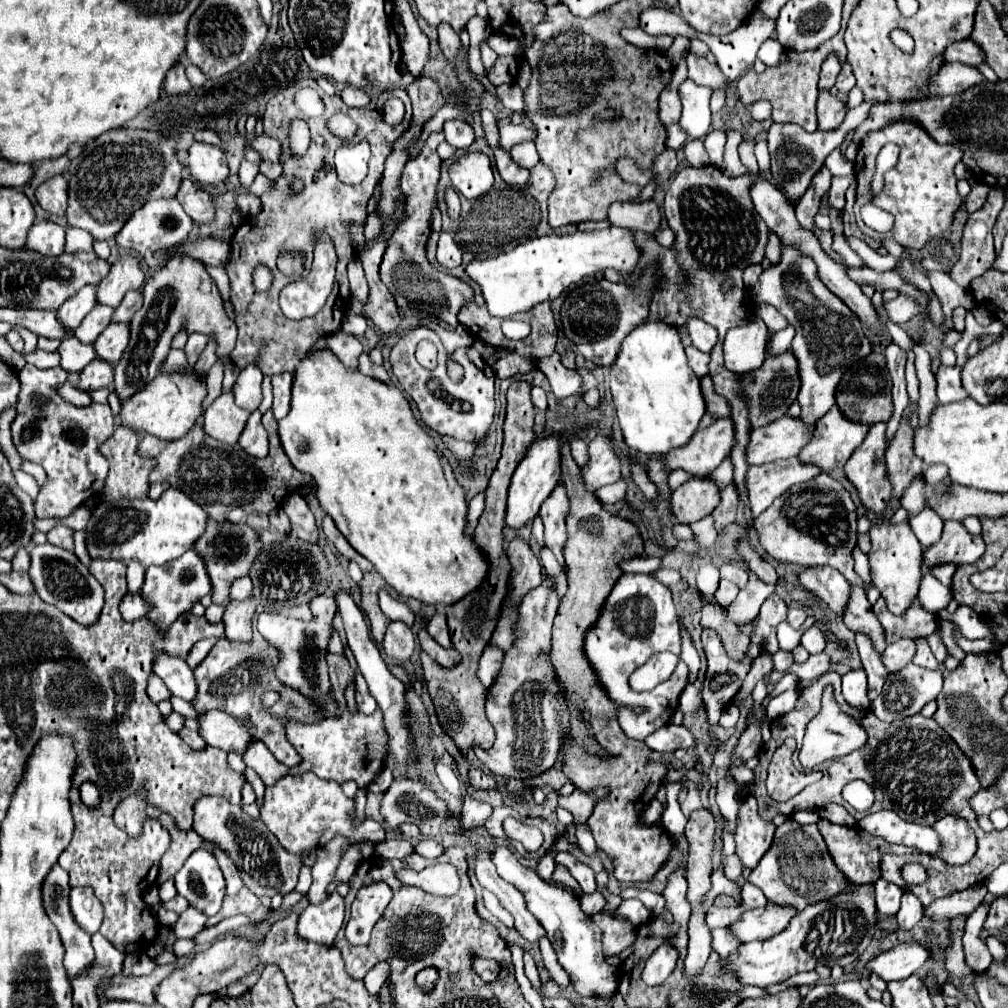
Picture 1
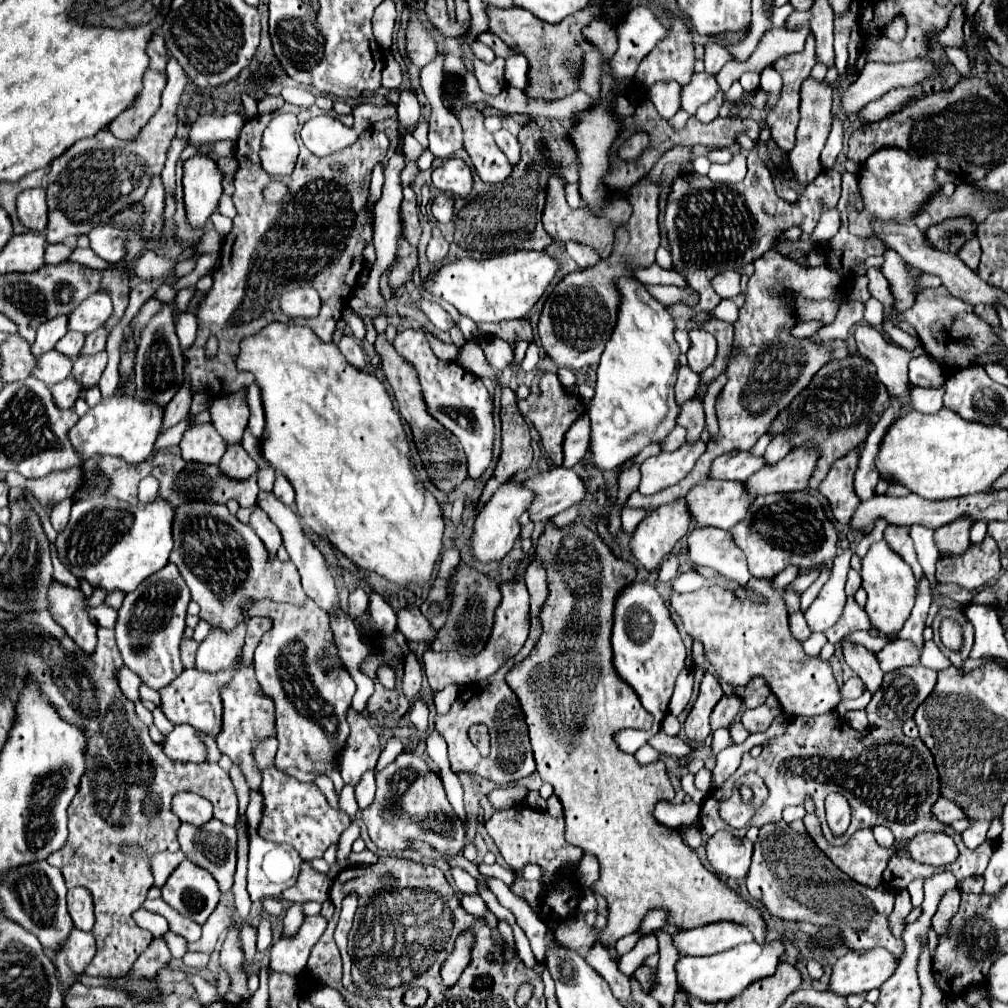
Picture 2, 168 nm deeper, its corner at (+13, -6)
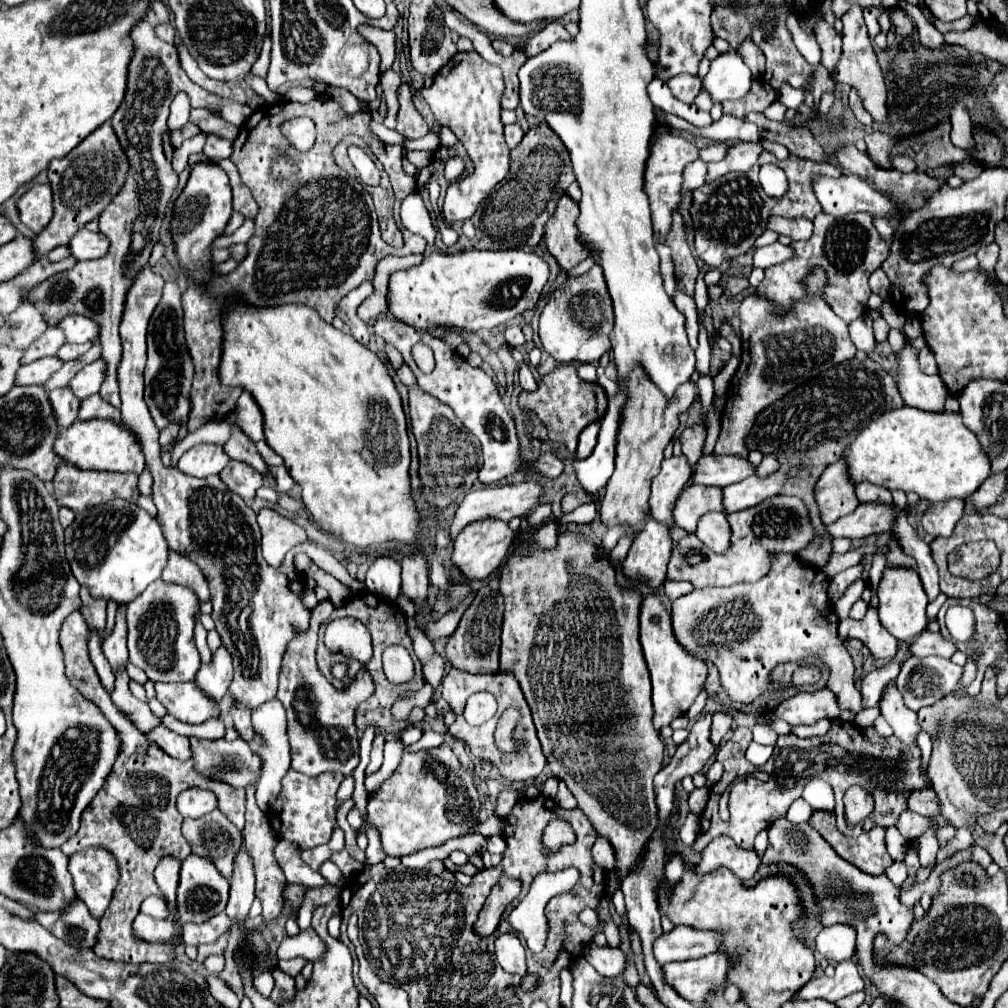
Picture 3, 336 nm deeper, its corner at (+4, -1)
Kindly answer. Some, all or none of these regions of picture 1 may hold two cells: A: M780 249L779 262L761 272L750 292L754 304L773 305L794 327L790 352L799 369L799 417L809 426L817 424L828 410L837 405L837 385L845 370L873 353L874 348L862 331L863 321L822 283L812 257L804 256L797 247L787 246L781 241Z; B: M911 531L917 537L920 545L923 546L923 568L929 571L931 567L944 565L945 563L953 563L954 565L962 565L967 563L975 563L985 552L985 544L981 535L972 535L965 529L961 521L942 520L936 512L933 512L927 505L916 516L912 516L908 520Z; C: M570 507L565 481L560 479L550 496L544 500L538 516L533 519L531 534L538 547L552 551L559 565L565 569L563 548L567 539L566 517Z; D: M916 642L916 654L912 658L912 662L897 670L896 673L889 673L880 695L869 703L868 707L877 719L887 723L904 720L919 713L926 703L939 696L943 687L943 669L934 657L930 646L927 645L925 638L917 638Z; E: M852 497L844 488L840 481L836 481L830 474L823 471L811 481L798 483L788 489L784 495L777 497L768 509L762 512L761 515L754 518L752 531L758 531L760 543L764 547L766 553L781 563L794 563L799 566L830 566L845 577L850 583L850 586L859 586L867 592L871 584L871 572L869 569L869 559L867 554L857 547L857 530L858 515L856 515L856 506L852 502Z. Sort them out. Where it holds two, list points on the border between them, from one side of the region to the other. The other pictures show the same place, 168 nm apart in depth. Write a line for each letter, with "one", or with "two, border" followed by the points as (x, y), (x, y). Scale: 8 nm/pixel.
A: one
B: two, border (944, 520), (939, 538), (932, 545), (928, 545), (924, 549)
C: two, border (538, 515), (542, 523), (542, 535), (546, 546)
D: two, border (911, 662), (930, 669), (941, 668)
E: two, border (856, 547), (851, 551), (854, 571), (869, 585)

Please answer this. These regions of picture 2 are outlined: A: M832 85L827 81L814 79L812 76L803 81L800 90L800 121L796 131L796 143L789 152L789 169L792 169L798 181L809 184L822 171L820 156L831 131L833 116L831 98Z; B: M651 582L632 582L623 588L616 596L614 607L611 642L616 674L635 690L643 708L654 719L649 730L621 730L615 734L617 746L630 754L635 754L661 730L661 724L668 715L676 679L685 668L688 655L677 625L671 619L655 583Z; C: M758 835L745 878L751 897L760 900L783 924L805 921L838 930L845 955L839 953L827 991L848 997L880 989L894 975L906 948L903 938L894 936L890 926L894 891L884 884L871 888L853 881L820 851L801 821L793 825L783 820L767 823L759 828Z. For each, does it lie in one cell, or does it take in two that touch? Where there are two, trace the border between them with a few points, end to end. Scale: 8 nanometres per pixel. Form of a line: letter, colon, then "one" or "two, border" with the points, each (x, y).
A: one
B: one
C: two, border (845, 950), (867, 950), (881, 946), (888, 950), (897, 960)

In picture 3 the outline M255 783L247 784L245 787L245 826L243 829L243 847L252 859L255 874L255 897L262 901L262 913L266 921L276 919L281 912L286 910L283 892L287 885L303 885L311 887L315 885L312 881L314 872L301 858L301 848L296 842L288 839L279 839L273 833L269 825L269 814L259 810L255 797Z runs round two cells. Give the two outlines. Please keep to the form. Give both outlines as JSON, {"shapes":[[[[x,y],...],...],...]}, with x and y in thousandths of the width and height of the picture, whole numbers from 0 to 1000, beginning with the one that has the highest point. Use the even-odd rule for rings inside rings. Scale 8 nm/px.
{"shapes":[[[[253,777],[245,778],[243,781],[243,819],[241,822],[241,840],[250,852],[251,863],[253,867],[253,890],[260,894],[260,906],[264,914],[274,912],[279,905],[284,903],[281,885],[283,883],[283,869],[279,866],[278,859],[275,859],[271,850],[271,840],[274,840],[277,831],[271,826],[269,818],[267,818],[267,808],[261,804],[257,804],[253,791]]],[[[277,832],[274,840],[271,840],[271,850],[279,866],[282,866],[284,879],[301,878],[306,881],[313,878],[313,874],[310,874],[313,867],[299,851],[299,841],[294,835]]]]}

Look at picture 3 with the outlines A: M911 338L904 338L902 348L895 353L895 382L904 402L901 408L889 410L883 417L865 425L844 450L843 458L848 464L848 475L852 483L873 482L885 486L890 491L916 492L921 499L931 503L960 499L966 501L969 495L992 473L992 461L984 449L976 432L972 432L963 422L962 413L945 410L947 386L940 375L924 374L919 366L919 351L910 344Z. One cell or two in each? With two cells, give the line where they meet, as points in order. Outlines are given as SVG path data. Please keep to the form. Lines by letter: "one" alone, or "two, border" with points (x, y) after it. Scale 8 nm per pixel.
A: two, border (904, 405), (926, 410), (944, 409)

